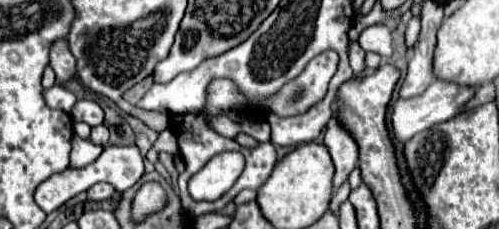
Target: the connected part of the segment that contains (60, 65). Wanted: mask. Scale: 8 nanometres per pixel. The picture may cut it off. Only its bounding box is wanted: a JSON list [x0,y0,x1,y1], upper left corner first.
[49,40,75,84]

